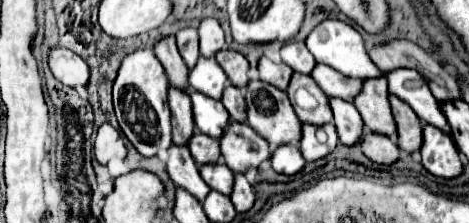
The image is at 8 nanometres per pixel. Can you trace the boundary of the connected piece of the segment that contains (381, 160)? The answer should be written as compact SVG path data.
M365 131L361 149L373 163L379 163L379 165L393 165L399 159L397 143L385 135L377 135L371 131Z

